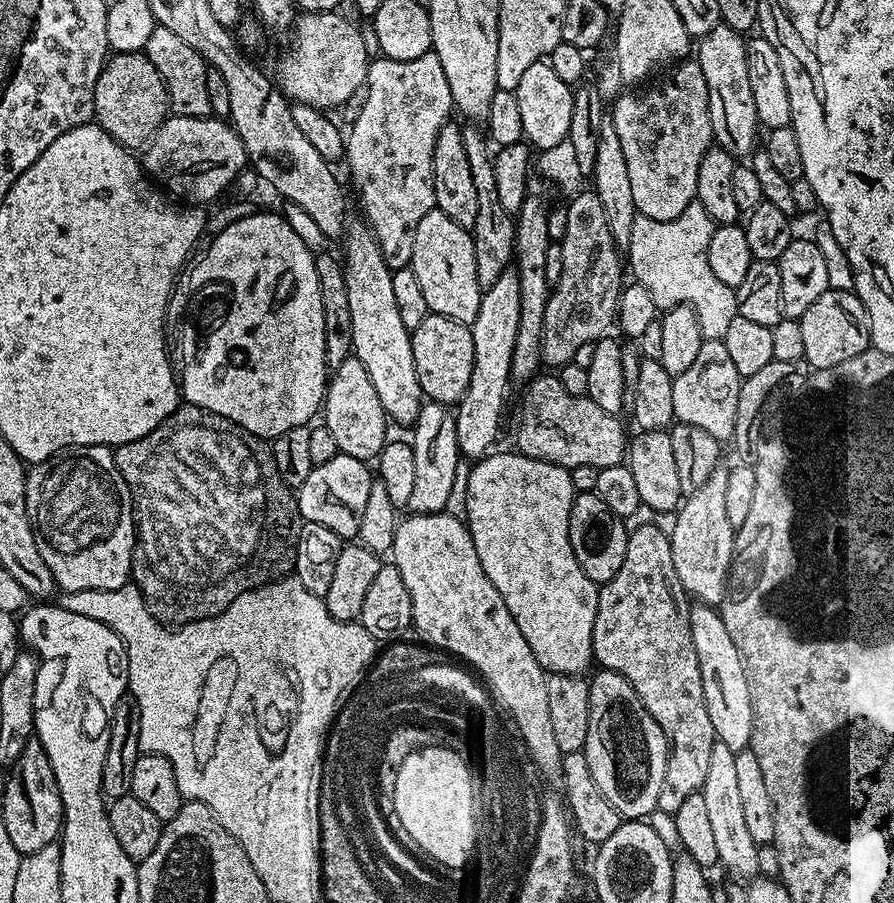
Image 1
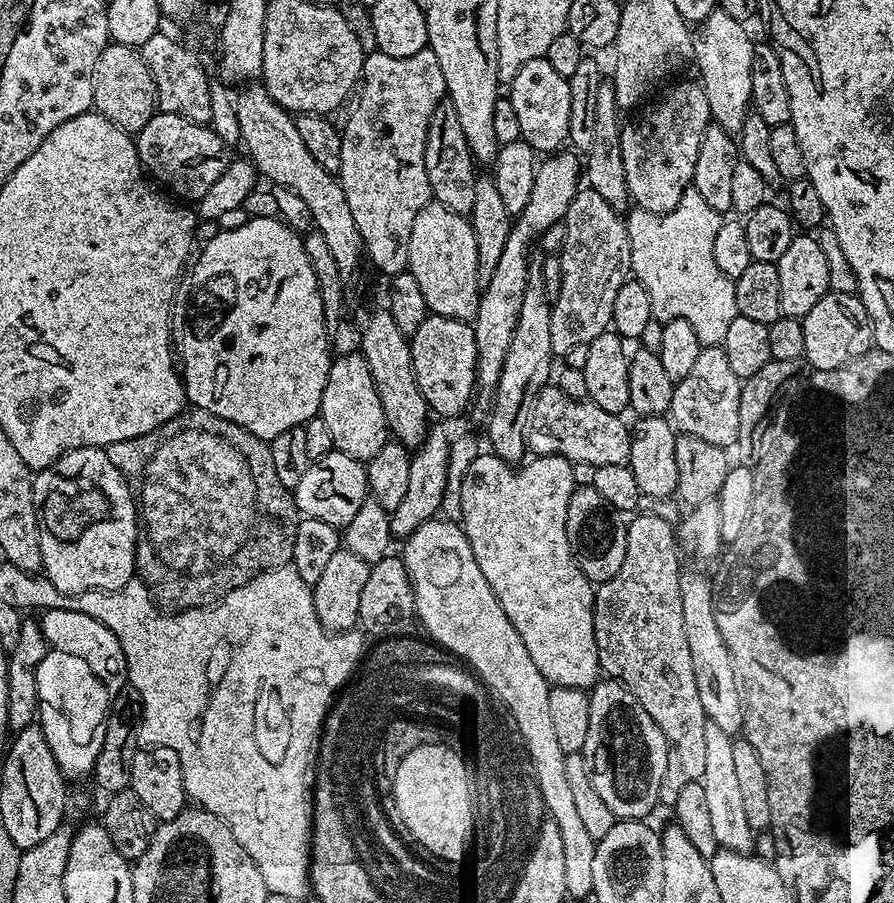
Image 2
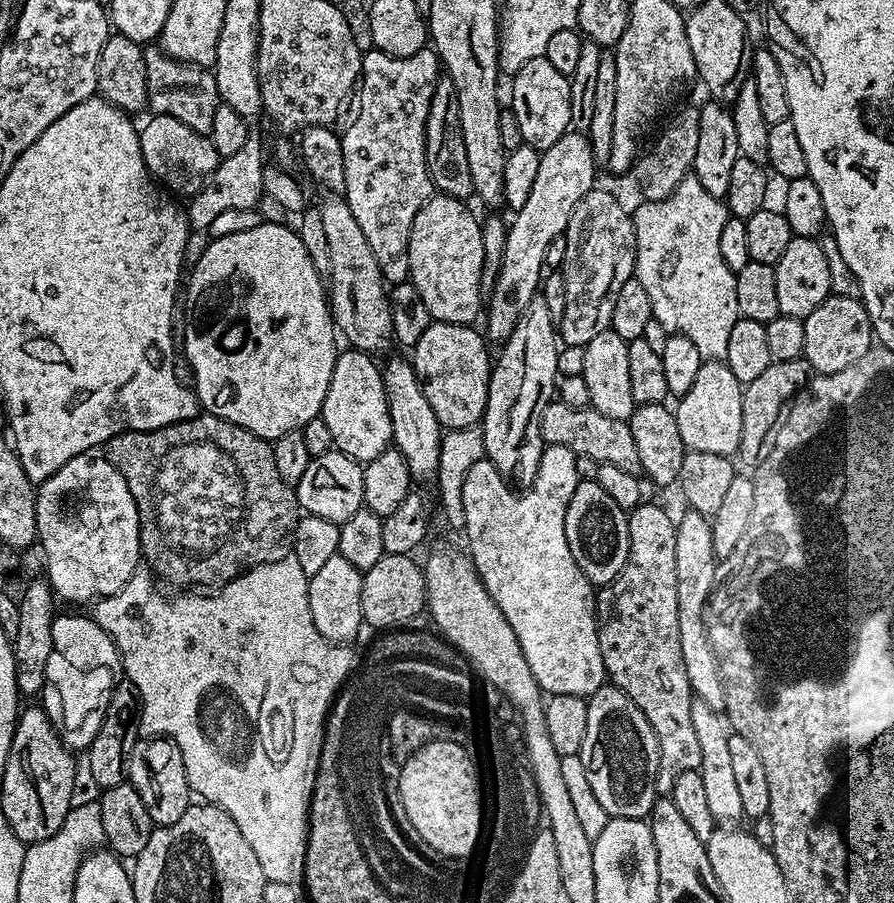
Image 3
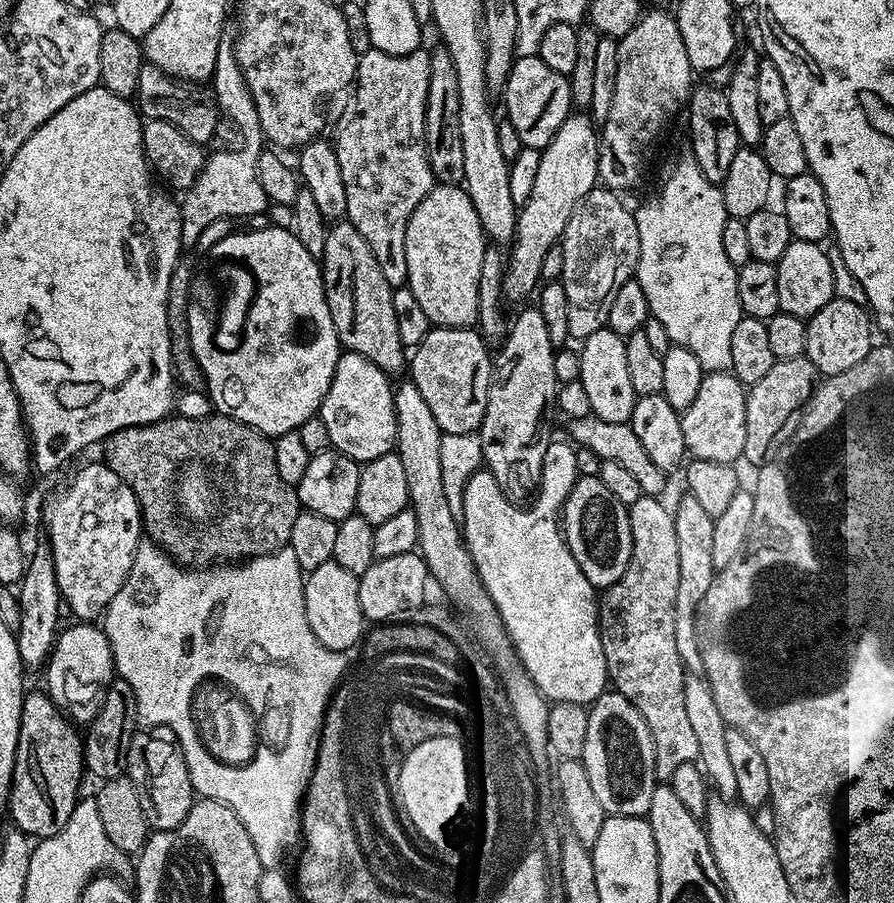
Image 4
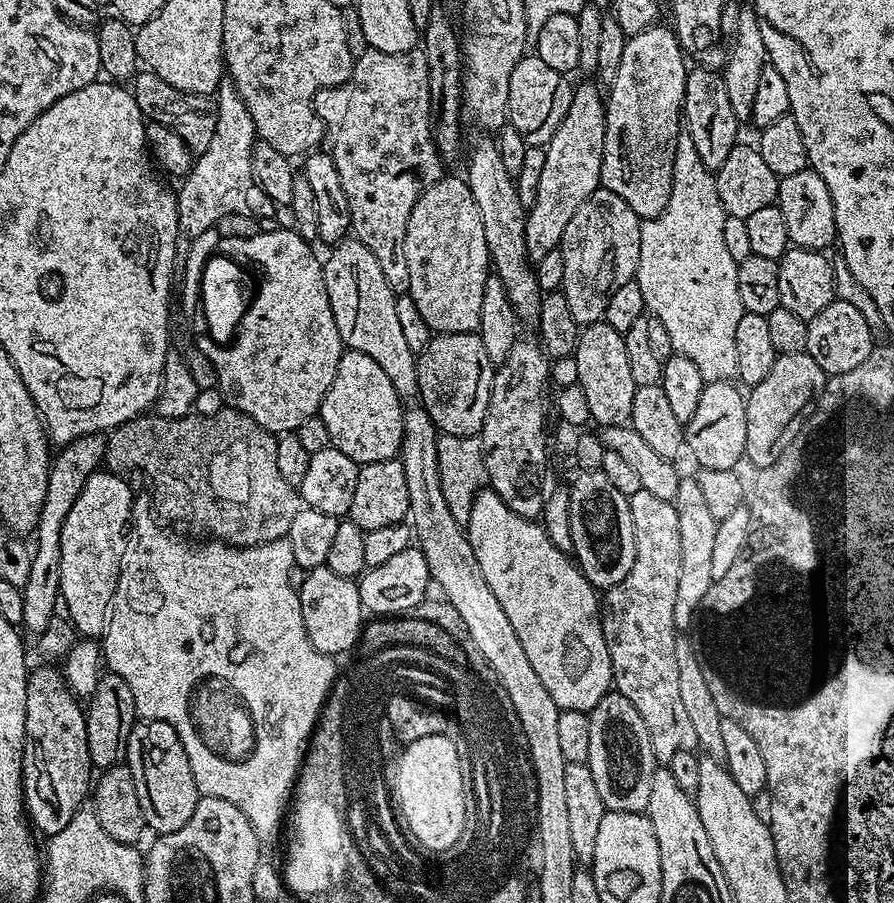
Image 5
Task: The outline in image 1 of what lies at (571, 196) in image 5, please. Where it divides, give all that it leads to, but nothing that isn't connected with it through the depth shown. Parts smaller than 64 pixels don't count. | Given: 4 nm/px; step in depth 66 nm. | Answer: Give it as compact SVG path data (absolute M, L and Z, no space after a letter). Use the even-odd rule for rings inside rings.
M509 266L498 279L491 281L480 293L478 314L471 324L474 338L474 370L470 373L470 386L455 405L456 429L461 457L475 462L491 453L500 432L500 419L504 416L504 395L512 380L514 342L518 342L518 322L521 313L521 287L515 267Z

